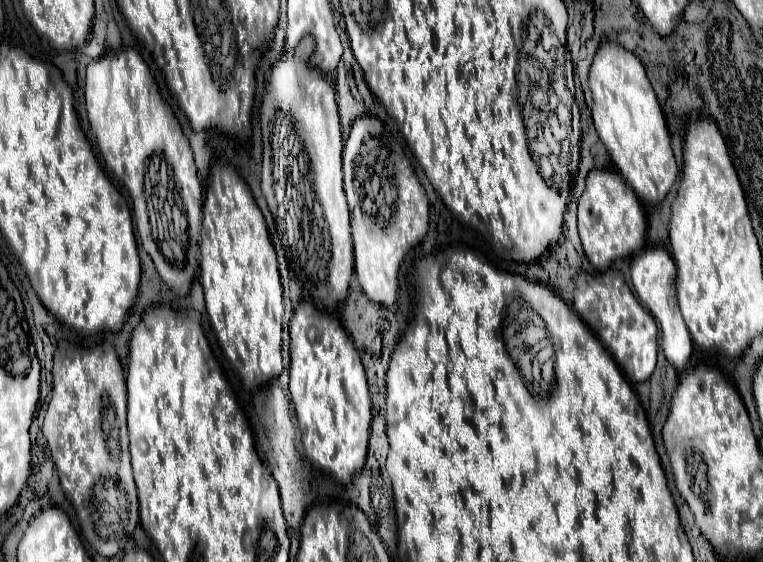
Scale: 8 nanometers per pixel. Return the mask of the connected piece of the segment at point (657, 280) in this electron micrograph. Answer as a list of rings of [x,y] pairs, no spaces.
[[[648,246],[632,260],[630,272],[632,272],[634,290],[640,298],[640,302],[656,318],[656,324],[660,328],[660,348],[662,348],[666,360],[680,372],[692,356],[692,338],[690,338],[690,332],[686,330],[686,324],[682,322],[678,302],[674,302],[674,274],[676,274],[674,260],[670,258],[670,254],[664,248]]]

